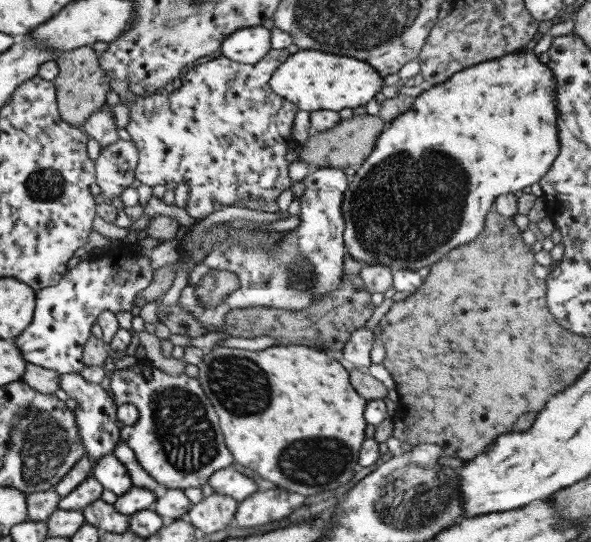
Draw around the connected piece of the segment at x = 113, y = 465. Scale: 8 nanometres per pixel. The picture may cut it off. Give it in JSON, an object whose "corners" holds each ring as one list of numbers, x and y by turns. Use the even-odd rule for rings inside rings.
{"corners":[[105,454,93,463,92,478,99,482,103,489,113,492,117,496,125,494,132,486,125,466,113,454]]}

